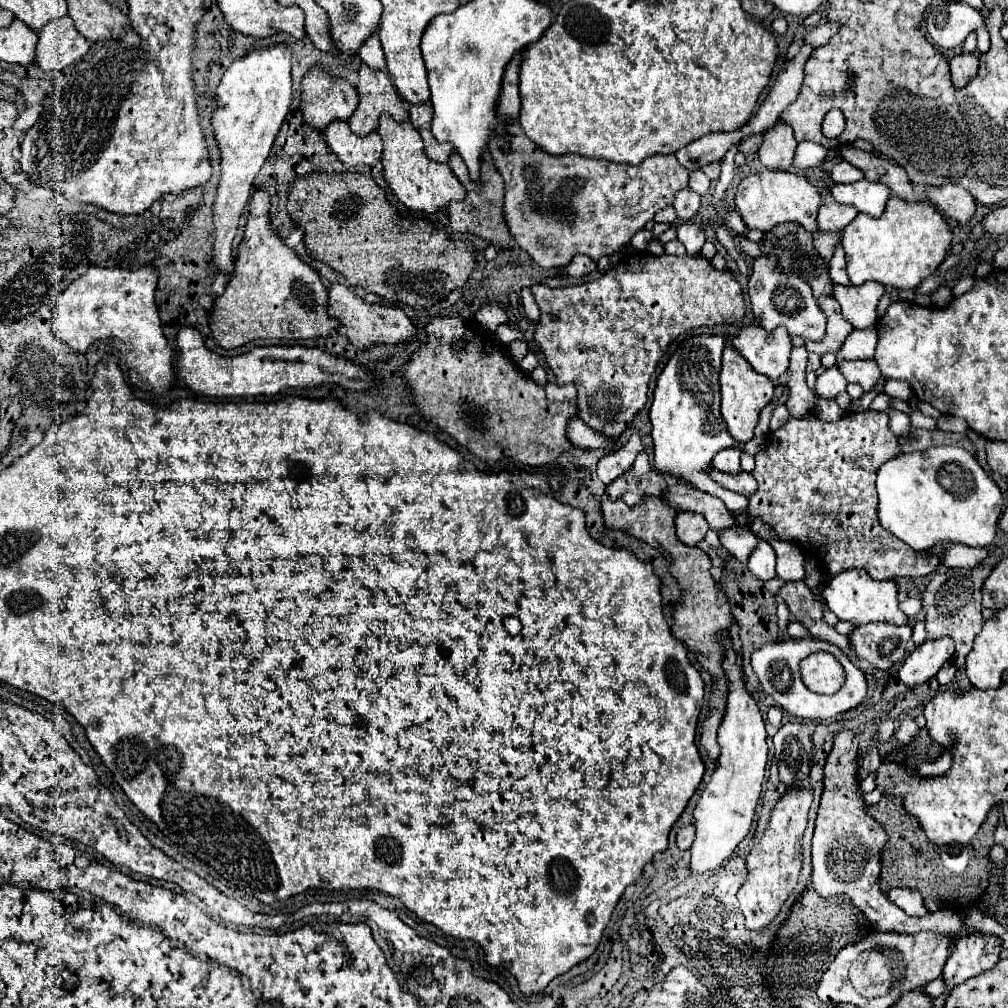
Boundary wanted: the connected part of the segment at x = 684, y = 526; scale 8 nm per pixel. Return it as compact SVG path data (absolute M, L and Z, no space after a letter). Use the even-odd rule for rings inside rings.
M683 511L675 519L675 527L677 527L679 541L689 547L699 545L705 539L705 533L709 529L703 515L691 515L691 513L683 513Z

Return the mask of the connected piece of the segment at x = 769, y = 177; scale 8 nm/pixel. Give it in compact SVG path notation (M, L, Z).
M765 169L763 173L749 175L747 179L743 179L743 183L737 189L735 205L749 229L771 231L779 223L797 223L811 233L819 231L819 225L817 225L817 211L821 205L819 189L805 177L789 171L783 173L783 171Z

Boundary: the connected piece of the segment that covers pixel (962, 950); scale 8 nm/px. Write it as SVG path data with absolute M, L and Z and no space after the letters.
M981 931L963 933L953 943L951 955L943 969L947 993L951 991L951 987L957 987L969 977L993 969L995 963L999 963L999 955L1001 955L1001 937Z

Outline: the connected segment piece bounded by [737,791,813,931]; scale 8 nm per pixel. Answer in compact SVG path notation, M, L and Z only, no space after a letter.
M791 791L783 795L773 807L771 821L761 837L761 841L747 855L747 881L739 889L739 909L745 915L745 927L751 931L765 929L777 915L781 905L787 901L797 885L797 877L803 861L803 831L807 827L809 807L813 801L811 791Z

